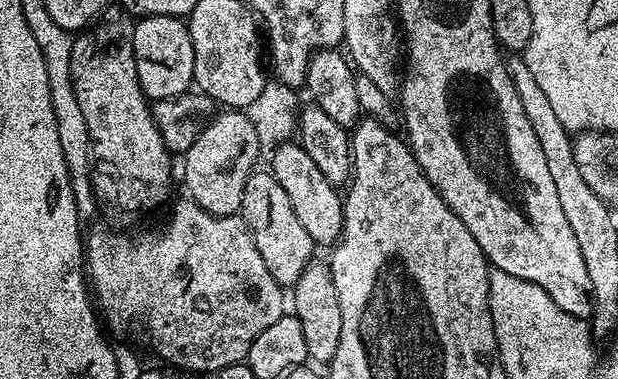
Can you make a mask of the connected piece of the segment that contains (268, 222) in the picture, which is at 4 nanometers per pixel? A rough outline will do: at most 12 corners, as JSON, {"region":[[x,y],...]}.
{"region":[[269,169],[244,185],[240,216],[260,257],[292,288],[315,257]]}

